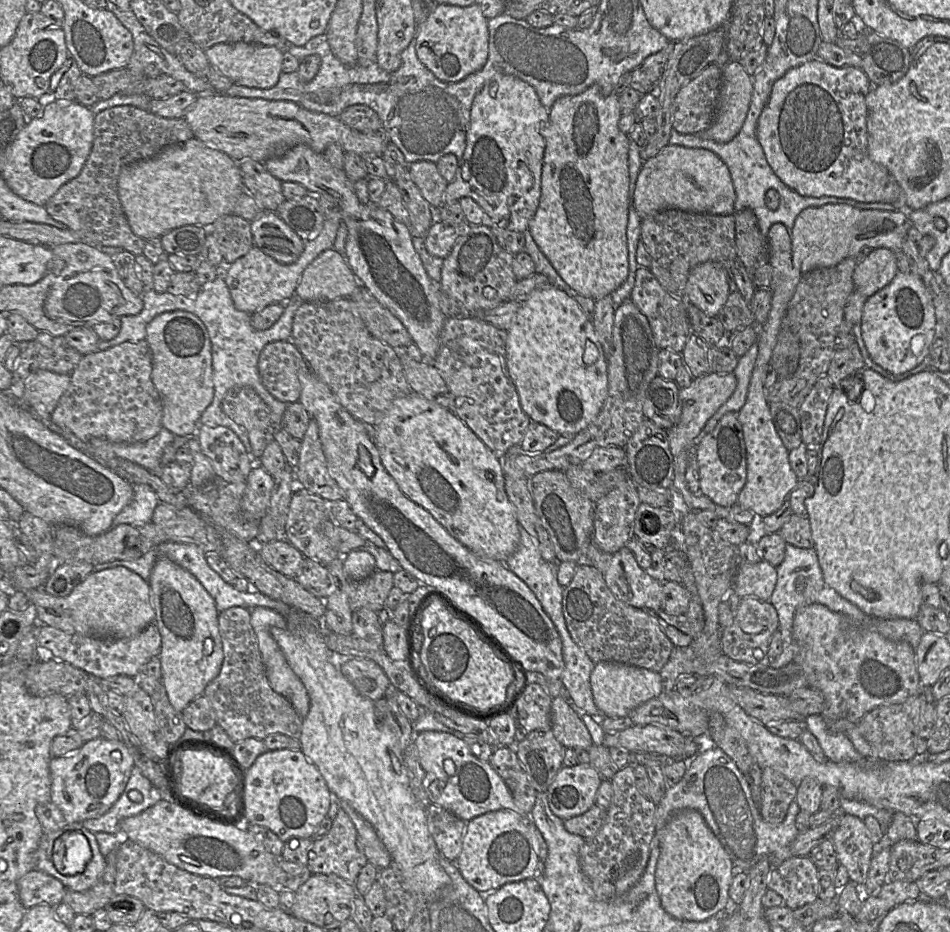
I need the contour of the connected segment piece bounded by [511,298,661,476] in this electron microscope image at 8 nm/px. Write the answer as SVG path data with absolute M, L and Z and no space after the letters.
M631 298L615 310L613 326L613 352L607 358L608 394L595 419L576 433L565 445L550 452L526 452L512 455L514 462L525 476L532 476L546 470L565 471L580 465L598 446L625 448L630 437L643 419L643 404L650 382L658 375L659 349L654 341L646 316L637 308Z

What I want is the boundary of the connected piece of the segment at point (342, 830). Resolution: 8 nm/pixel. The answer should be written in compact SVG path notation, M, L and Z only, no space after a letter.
M343 809L338 810L332 823L326 835L312 839L308 868L312 874L335 874L354 884L368 860L357 848L357 830Z

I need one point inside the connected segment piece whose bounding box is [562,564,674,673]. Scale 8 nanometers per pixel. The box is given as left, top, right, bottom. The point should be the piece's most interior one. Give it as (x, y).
(607, 629)

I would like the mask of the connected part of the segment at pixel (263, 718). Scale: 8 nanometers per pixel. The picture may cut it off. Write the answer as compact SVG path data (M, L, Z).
M231 607L218 616L224 660L218 676L204 689L223 728L233 743L247 738L265 739L280 733L298 740L302 719L288 699L275 692L267 679L258 640L251 625L251 610Z

